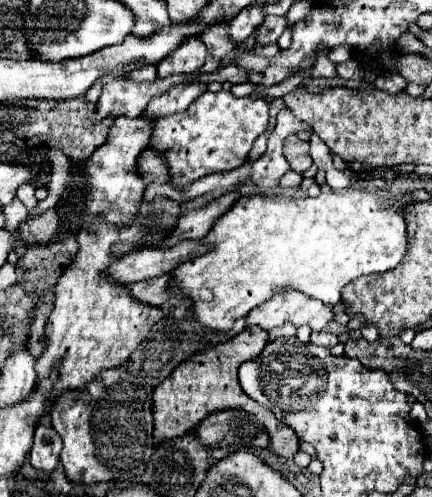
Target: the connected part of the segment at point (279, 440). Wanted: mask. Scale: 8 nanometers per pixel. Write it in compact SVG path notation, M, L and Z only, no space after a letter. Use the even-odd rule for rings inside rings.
M251 327L245 329L243 333L239 333L237 337L233 337L231 341L219 343L215 347L211 347L209 351L201 351L197 353L193 359L181 363L169 379L165 379L155 391L153 391L153 417L155 417L155 443L159 445L161 441L185 435L189 431L193 431L199 421L203 421L207 415L215 413L215 411L223 411L223 409L243 409L251 415L257 415L261 419L265 419L265 429L269 435L269 445L267 449L273 451L279 457L287 457L293 459L295 453L299 451L299 439L293 433L293 429L289 429L287 425L283 425L281 421L275 419L275 415L261 407L257 401L251 401L251 397L247 397L239 385L237 379L237 369L241 363L255 359L261 355L263 347L267 343L267 331L263 331L261 327Z

